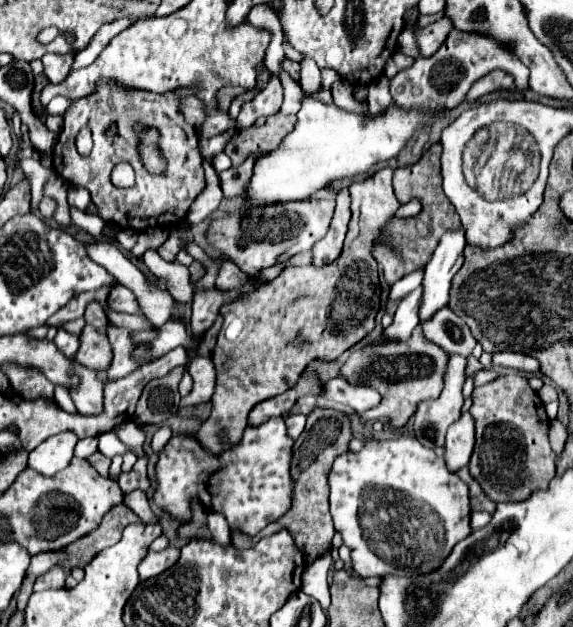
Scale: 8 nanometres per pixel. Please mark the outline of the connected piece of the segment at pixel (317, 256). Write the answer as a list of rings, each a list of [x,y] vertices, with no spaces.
[[[342,189],[338,191],[334,219],[332,219],[332,225],[326,237],[320,239],[312,247],[312,265],[322,267],[338,259],[338,255],[342,253],[342,243],[344,243],[344,235],[348,229],[348,221],[350,221],[350,195],[348,195],[348,189]]]

